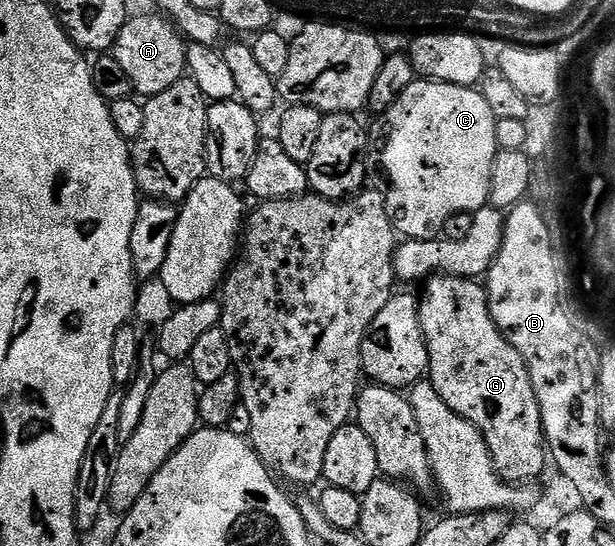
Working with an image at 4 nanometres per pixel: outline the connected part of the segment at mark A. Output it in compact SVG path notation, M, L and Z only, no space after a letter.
M164 16L133 17L126 20L115 39L111 55L127 73L127 79L142 98L148 99L170 89L186 76L186 42Z

